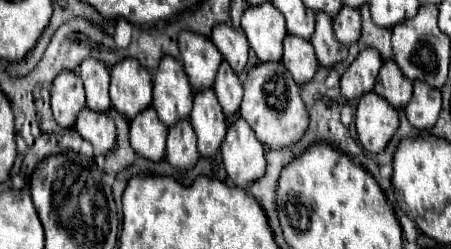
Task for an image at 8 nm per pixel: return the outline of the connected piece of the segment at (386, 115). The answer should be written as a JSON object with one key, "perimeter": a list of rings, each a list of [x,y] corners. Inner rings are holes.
{"perimeter":[[[374,92],[364,94],[356,108],[356,132],[362,146],[378,154],[386,148],[394,132],[398,130],[398,112]]]}

